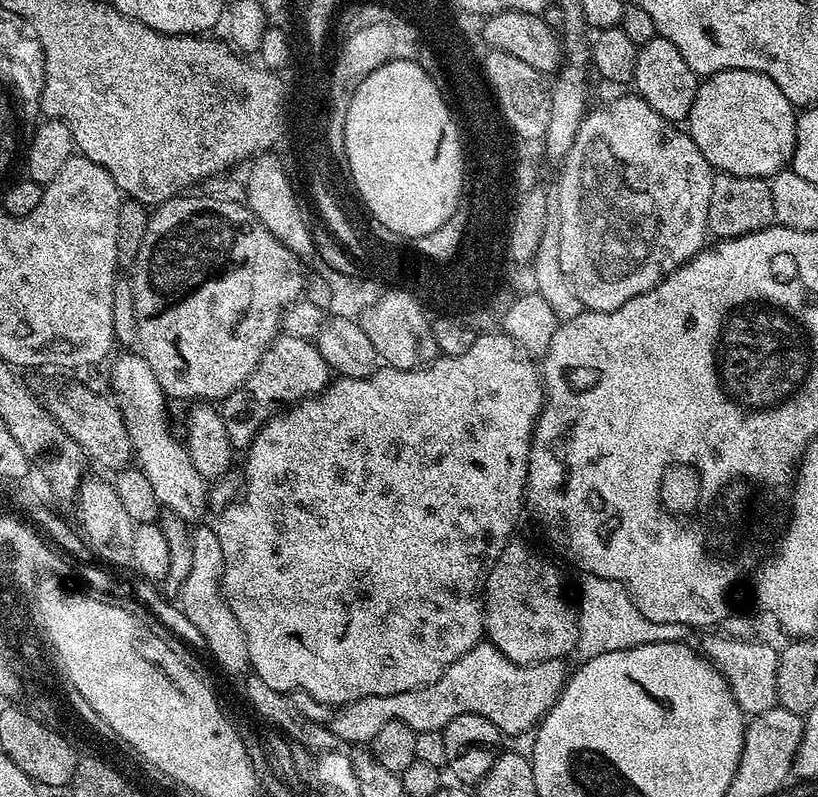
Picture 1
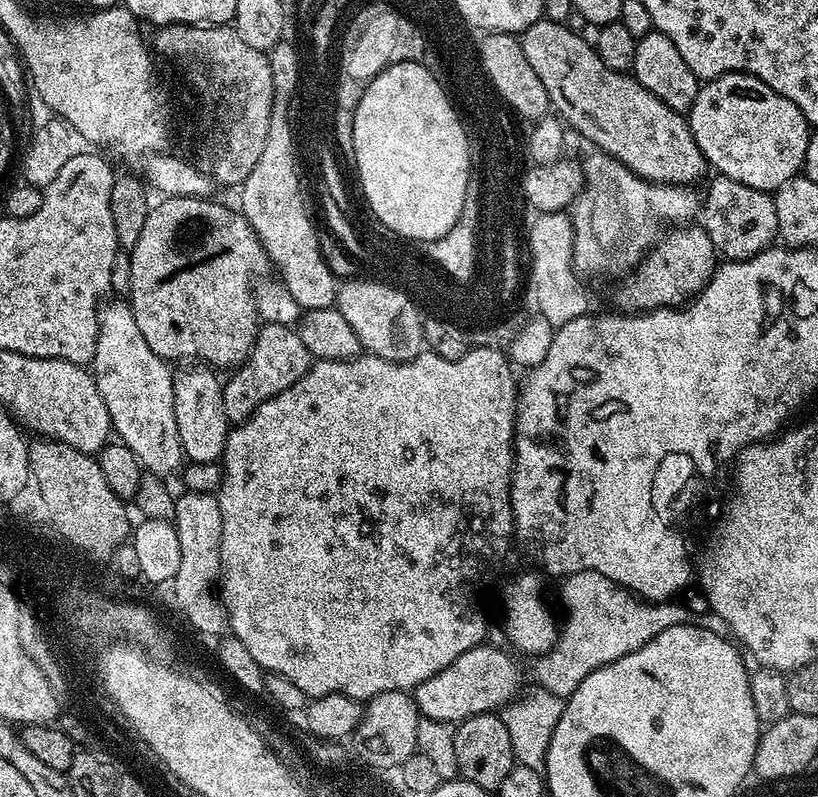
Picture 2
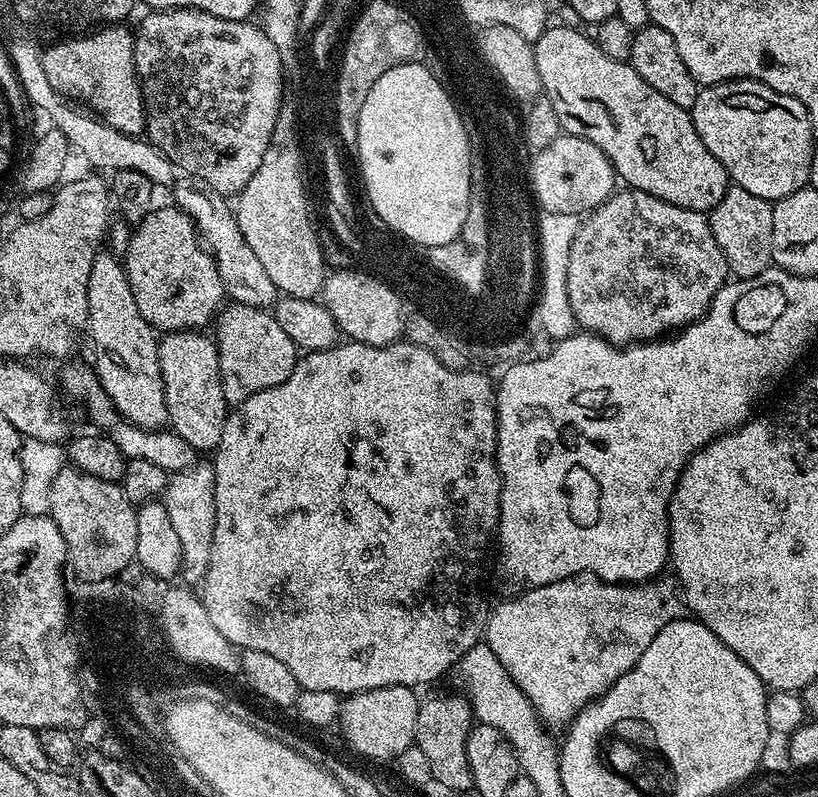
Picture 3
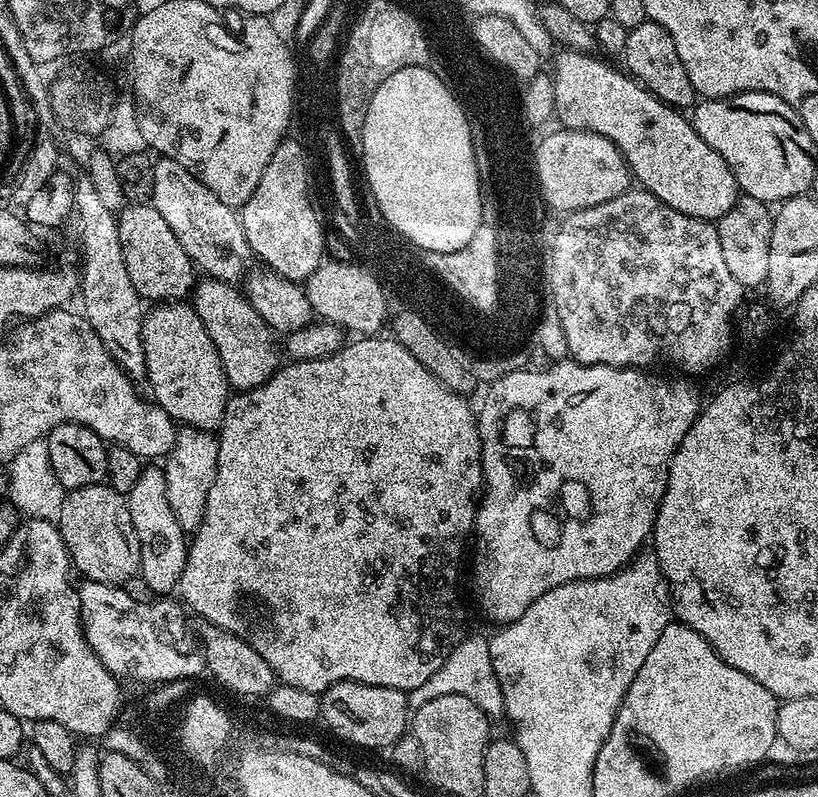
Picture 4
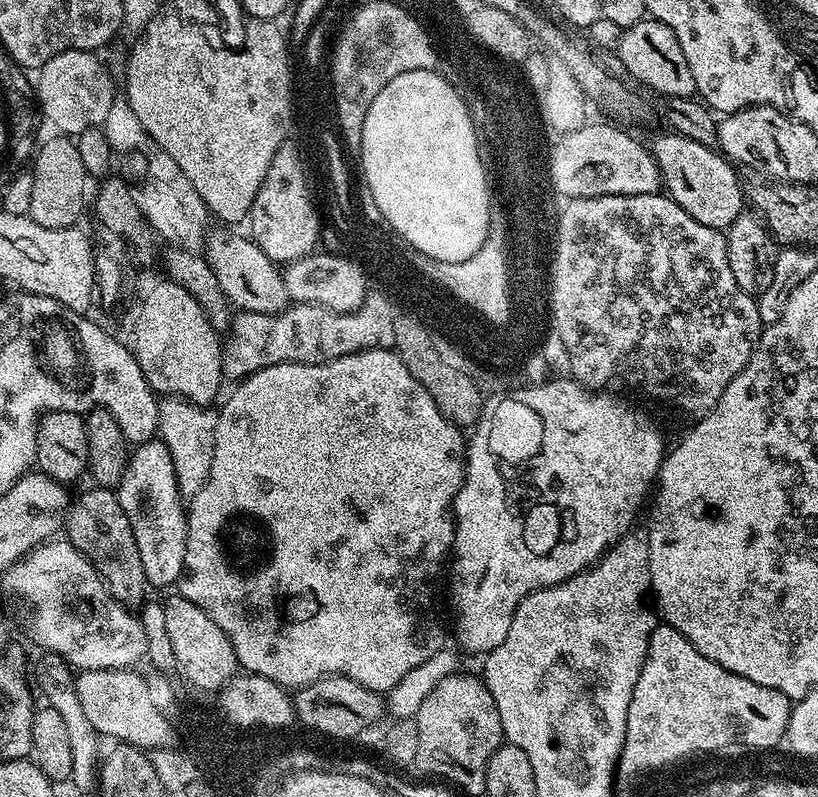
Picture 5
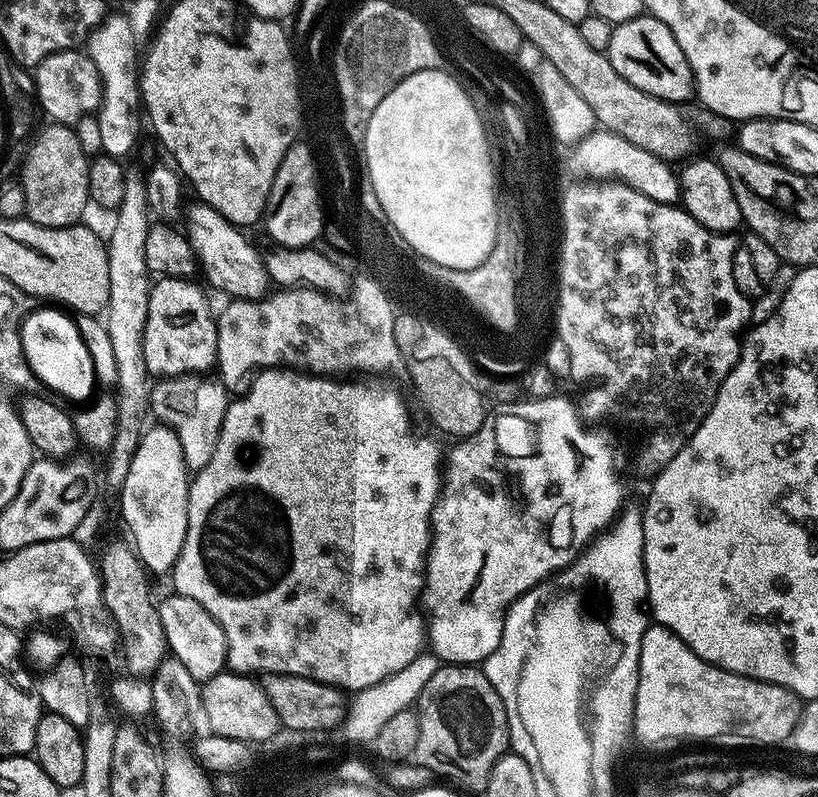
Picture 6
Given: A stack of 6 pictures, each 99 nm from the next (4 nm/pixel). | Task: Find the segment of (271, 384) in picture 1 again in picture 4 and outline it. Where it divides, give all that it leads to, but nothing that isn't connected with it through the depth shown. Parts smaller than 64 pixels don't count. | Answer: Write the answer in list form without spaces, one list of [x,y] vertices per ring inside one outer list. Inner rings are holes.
[[[197,279],[190,293],[190,303],[198,318],[202,318],[202,326],[206,326],[206,334],[210,334],[214,350],[218,350],[229,389],[237,393],[248,392],[266,383],[281,367],[282,359],[276,353],[272,329],[262,322],[262,314],[250,306],[247,296],[235,283]]]

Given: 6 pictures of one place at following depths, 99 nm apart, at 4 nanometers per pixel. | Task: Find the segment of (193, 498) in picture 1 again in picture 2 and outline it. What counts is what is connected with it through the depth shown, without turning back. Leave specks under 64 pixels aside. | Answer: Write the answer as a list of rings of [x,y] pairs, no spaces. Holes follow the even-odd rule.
[[[116,298],[113,304],[105,303],[101,307],[98,346],[90,365],[98,394],[102,394],[102,402],[106,402],[119,443],[134,450],[145,473],[161,478],[169,478],[176,471],[177,475],[186,464],[178,438],[178,418],[174,418],[174,372],[168,368],[171,368],[169,361],[146,346],[146,338],[142,338],[142,330],[138,330],[138,322],[134,322],[131,303]]]

